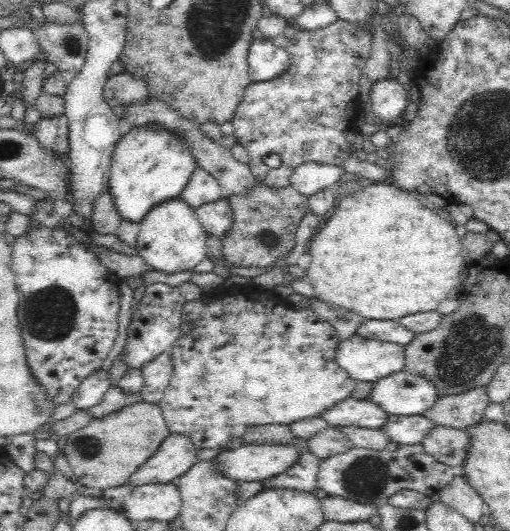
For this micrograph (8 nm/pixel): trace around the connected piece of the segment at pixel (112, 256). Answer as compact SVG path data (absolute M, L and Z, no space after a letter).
M94 243L84 244L85 250L95 255L105 268L117 274L121 279L132 279L139 274L152 271L139 255L127 255Z

